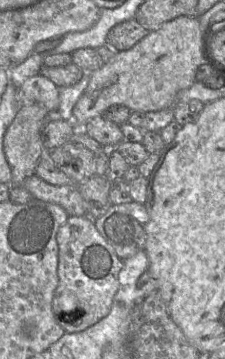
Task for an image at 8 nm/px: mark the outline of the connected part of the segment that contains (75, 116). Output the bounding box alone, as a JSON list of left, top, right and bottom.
[72,16,209,128]

